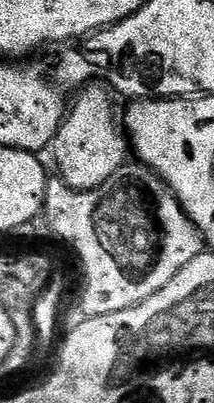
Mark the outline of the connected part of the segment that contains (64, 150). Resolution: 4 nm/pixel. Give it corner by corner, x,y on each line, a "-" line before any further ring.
87,86
75,103
73,100
52,144
54,163
58,166
57,174
73,191
91,191
104,185
112,173
125,167
128,162
128,139
119,120
118,123
114,120
111,92
105,86
94,86

